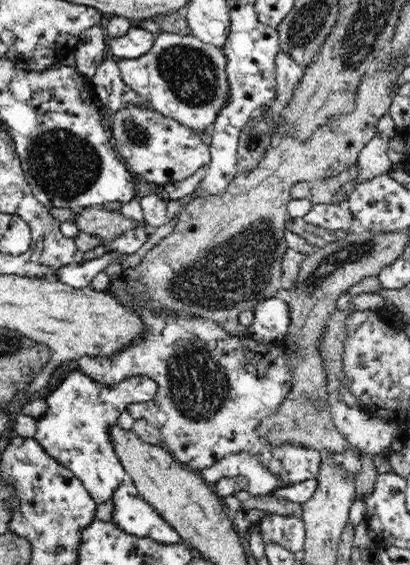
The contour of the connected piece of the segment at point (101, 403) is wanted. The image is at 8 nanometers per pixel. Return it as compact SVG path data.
M76 368L46 397L48 408L38 419L34 439L49 458L56 459L62 467L68 467L80 479L96 504L104 504L119 490L120 484L129 478L111 443L110 428L126 405L150 402L156 392L156 381L144 376L128 378L126 382L116 384L116 388L105 388Z

